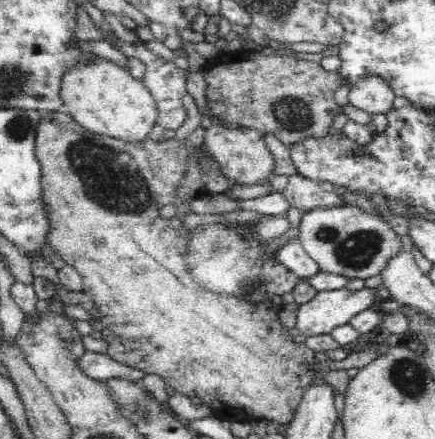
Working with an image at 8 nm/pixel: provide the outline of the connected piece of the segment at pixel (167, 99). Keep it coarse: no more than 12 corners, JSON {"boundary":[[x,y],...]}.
{"boundary":[[100,33],[147,70],[144,85],[157,105],[157,124],[178,130],[186,119],[187,73],[142,42]]}

